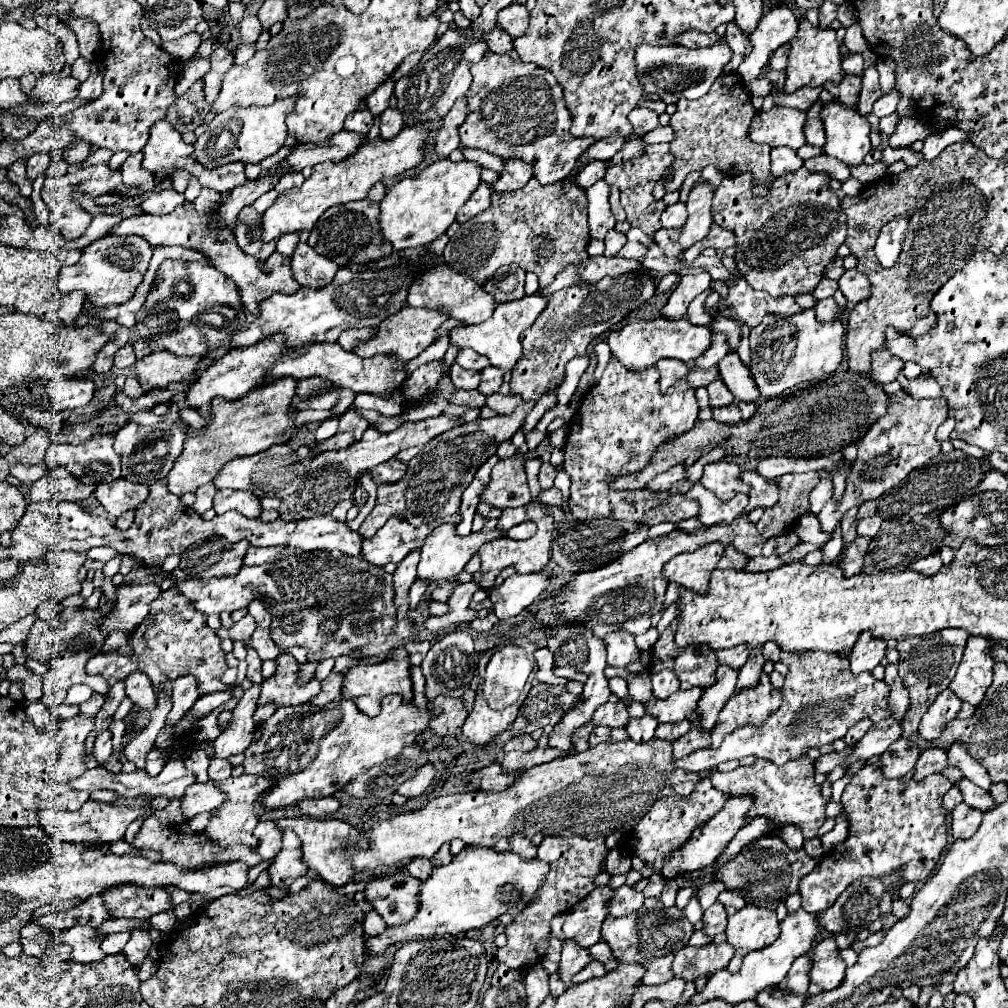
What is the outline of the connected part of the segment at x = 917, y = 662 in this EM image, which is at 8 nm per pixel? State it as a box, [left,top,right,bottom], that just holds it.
[898,629,968,719]

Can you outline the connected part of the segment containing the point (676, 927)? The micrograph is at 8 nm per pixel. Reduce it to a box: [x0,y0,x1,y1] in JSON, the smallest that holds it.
[590,899,694,985]

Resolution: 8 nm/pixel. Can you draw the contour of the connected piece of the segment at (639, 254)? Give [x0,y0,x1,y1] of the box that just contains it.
[618,243,648,261]

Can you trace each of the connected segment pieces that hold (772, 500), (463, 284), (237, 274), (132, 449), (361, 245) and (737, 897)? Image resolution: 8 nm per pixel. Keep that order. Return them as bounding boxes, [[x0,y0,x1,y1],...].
[[740,471,780,513],[406,259,498,325],[112,203,300,315],[114,413,182,485],[308,183,392,265],[718,889,746,915]]

